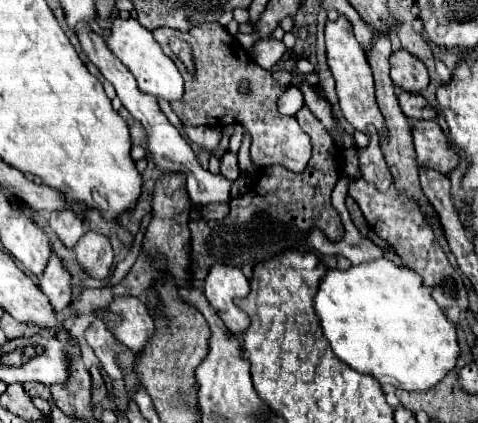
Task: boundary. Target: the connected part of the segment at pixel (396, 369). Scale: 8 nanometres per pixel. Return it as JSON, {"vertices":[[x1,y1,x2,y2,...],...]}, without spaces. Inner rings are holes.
{"vertices":[[387,258,351,266,345,272,337,268,329,270,315,296,315,312,321,318,323,334,335,356,353,370,377,378,381,384,391,384,403,390,425,390,439,384,445,374,455,368,459,358,457,330,433,300,431,288,427,288,415,272,395,266]]}

